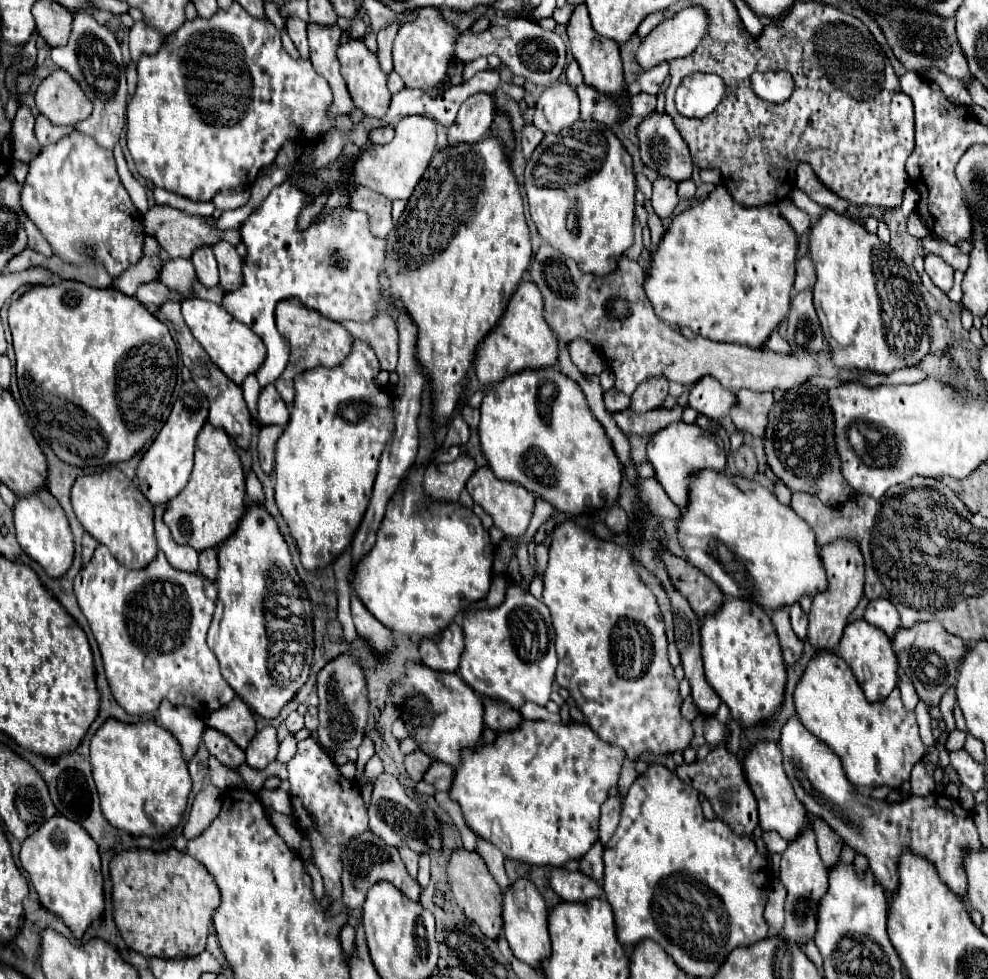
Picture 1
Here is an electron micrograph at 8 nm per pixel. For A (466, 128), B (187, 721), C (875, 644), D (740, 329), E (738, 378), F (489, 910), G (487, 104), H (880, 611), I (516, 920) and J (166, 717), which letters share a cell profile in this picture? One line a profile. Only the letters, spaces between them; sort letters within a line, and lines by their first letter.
A G
B J
C
D
E
F
H
I

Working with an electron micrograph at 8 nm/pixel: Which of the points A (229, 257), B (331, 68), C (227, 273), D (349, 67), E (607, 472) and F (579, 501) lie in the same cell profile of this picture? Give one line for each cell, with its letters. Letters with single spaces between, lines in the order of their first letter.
A C
B
D
E F

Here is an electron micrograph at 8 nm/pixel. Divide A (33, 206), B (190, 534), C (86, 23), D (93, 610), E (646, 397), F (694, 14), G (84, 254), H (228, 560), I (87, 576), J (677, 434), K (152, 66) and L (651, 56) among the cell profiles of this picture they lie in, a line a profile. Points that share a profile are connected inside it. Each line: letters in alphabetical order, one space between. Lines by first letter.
A G
B
C
D I
E
F L
H
J
K

